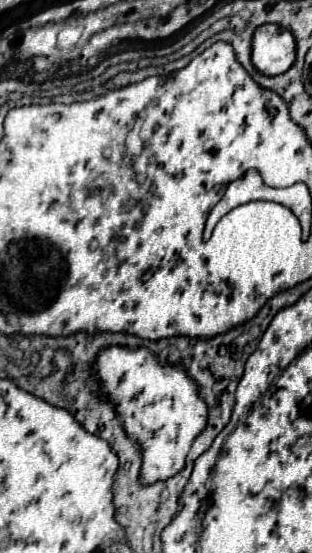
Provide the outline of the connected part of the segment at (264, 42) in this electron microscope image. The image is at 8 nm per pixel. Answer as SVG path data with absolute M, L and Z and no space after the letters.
M262 25L254 33L252 63L264 75L280 75L294 65L294 35L280 25Z

